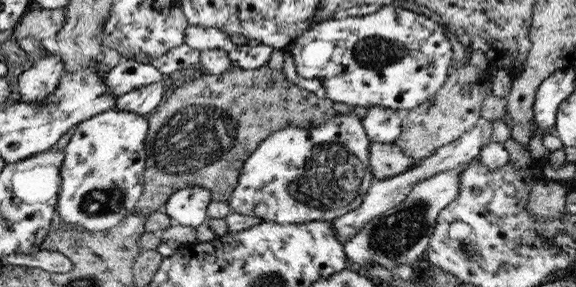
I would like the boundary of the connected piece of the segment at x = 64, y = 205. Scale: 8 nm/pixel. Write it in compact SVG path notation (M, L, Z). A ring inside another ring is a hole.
M114 107L90 119L80 122L67 146L64 146L62 164L62 189L58 195L57 210L61 220L74 230L110 230L118 226L138 204L143 194L146 170L147 148L145 145L150 121L137 112L127 112Z

